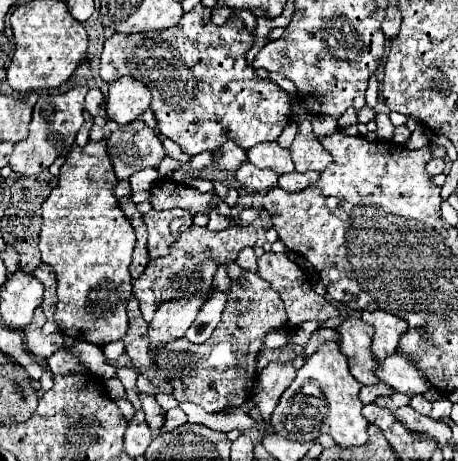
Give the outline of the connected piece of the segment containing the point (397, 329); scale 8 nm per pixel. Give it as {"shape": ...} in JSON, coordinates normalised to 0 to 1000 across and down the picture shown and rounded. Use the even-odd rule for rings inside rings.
{"shape":[[[836,672],[819,677],[788,677],[788,694],[810,703],[819,711],[819,733],[814,733],[814,772],[832,785],[845,772],[867,764],[876,729],[889,720],[889,698],[845,681]]]}

